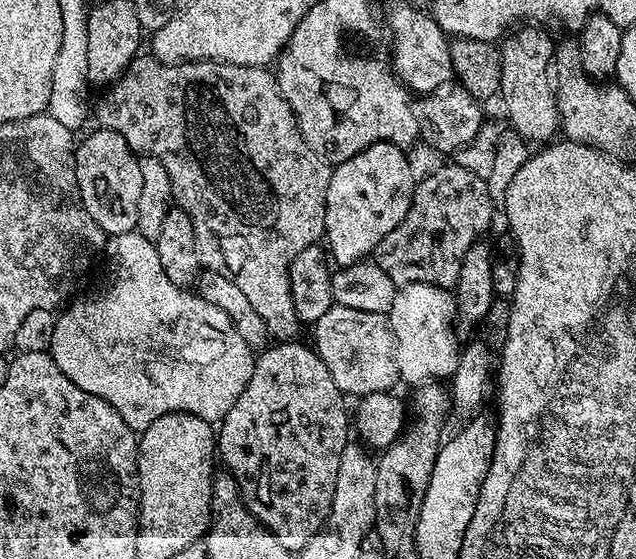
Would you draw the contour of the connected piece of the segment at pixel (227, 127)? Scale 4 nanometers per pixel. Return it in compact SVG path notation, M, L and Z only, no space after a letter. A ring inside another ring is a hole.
M142 53L139 54L138 58L131 61L128 65L125 75L121 75L118 80L111 83L109 87L105 88L101 92L102 100L98 103L98 108L93 108L92 115L99 119L101 126L108 131L115 131L120 133L120 137L124 137L126 144L133 149L138 155L151 155L156 157L156 161L160 161L164 164L164 170L168 173L168 178L172 181L172 193L174 194L174 203L180 209L184 209L184 213L188 213L188 217L192 219L192 229L194 230L194 236L196 237L196 253L198 254L198 262L207 271L215 271L220 273L224 277L228 277L228 281L232 281L232 285L238 286L239 289L244 293L244 297L248 297L248 302L252 305L252 309L256 309L256 313L260 313L260 317L264 321L267 332L275 340L278 341L294 341L299 338L298 327L300 328L300 320L298 314L296 313L294 306L292 305L292 293L290 292L290 266L292 261L296 261L296 253L300 253L305 247L317 244L319 240L325 236L326 233L326 198L328 197L328 185L330 184L330 173L332 170L331 164L327 163L326 160L319 157L317 153L314 152L304 141L304 137L300 133L298 128L298 122L296 117L292 113L292 109L288 105L288 101L284 101L284 97L280 93L278 88L278 80L273 74L270 75L269 70L266 67L245 67L244 65L236 64L226 64L211 61L201 61L201 62L187 62L187 63L176 63L170 66L166 66L159 63L158 60L151 57L149 54Z

